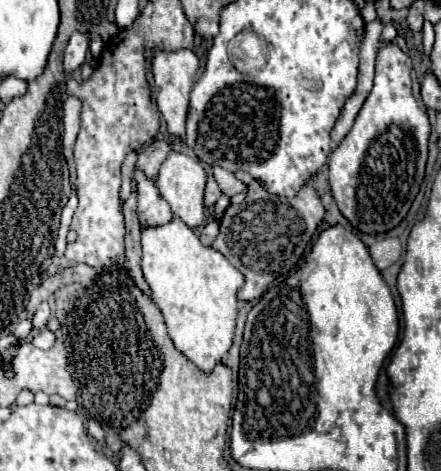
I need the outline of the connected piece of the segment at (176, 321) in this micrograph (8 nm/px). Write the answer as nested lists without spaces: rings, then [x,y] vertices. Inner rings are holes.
[[[172,218],[164,226],[142,228],[142,272],[152,290],[152,300],[164,314],[170,338],[174,346],[192,360],[202,372],[212,372],[216,364],[222,364],[234,342],[234,330],[238,320],[238,290],[244,286],[244,276],[214,248],[206,248],[194,230],[190,230],[180,218]]]

